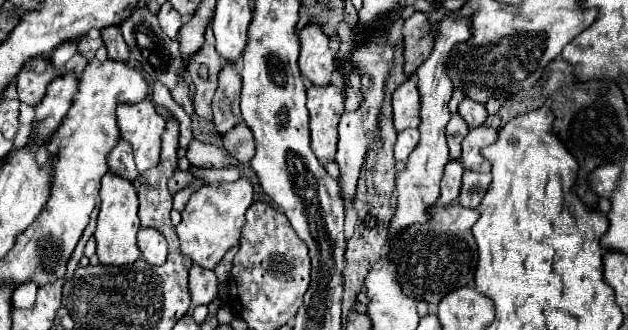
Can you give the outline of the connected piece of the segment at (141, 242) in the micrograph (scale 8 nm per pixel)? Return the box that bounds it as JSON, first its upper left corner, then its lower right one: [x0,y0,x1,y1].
[137,229,167,265]

